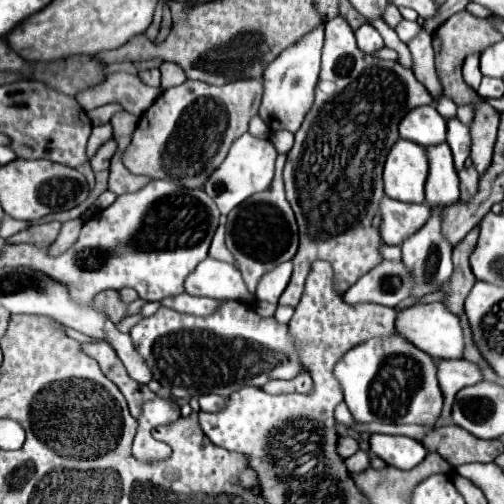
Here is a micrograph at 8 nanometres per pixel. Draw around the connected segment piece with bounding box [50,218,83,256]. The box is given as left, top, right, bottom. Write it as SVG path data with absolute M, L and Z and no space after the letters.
M80 218L64 222L56 242L50 248L50 254L57 256L70 248L77 241L82 226L83 221Z

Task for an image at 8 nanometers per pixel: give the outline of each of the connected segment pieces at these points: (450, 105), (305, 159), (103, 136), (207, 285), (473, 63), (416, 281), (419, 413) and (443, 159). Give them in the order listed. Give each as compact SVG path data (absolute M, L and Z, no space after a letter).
M439 96L439 102L435 104L435 108L439 110L439 114L445 118L445 120L449 120L449 118L455 118L455 114L457 114L457 106L455 106L455 102L453 100L449 100L447 96Z
M337 16L325 24L325 46L323 46L323 64L321 76L315 90L315 104L307 114L301 130L295 134L295 144L287 154L283 180L287 200L295 212L299 224L299 250L293 262L293 274L289 286L279 298L279 304L297 306L303 294L303 282L311 268L313 260L327 260L335 272L335 288L337 292L345 292L351 288L367 270L375 268L381 262L377 246L381 244L379 230L371 226L371 220L379 208L379 200L383 198L383 164L397 142L397 126L401 118L423 104L433 104L427 88L417 82L411 70L405 70L399 62L379 60L375 56L367 56L357 48L353 30L345 22L345 18Z
M99 124L99 126L93 126L93 132L91 132L91 138L89 138L89 144L87 144L87 154L89 158L95 154L95 150L107 142L111 138L111 124Z
M205 258L195 272L187 276L185 292L191 296L207 296L215 300L249 302L247 286L241 272L227 262Z
M469 56L465 60L465 64L463 64L463 78L465 78L465 82L467 82L469 88L473 88L473 90L479 88L479 82L483 78L483 74L481 74L479 68L479 56Z
M431 210L431 218L423 224L423 230L417 230L407 242L401 244L403 250L403 262L411 270L411 296L419 298L431 292L441 290L441 284L449 280L453 272L451 264L451 250L453 246L447 242L447 238L441 232L441 210Z
M397 332L391 338L373 338L349 350L335 366L335 376L343 386L345 402L355 422L421 424L433 426L443 408L443 394L435 374L435 362Z
M447 142L439 146L427 146L429 176L425 182L425 196L431 208L449 206L459 200L459 176L453 166L451 148Z

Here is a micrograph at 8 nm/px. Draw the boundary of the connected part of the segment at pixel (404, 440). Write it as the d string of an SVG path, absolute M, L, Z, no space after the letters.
M371 434L369 444L373 454L377 454L389 466L395 466L401 470L411 470L427 456L427 450L423 448L423 444L407 436Z

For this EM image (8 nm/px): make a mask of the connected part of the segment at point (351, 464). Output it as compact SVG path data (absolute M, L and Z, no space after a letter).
M359 450L357 454L353 454L351 458L345 460L345 466L347 466L349 472L355 472L355 474L367 470L367 468L369 468L369 456L367 456L367 452Z

